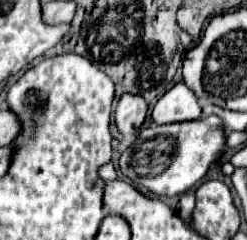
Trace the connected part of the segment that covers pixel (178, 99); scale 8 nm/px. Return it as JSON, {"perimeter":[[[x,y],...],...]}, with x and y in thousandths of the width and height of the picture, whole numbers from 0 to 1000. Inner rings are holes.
{"perimeter":[[[713,346],[623,438],[623,463],[615,463],[615,496],[640,521],[713,513],[713,504],[794,504],[802,488],[818,488],[818,446],[794,396],[745,346]]]}

